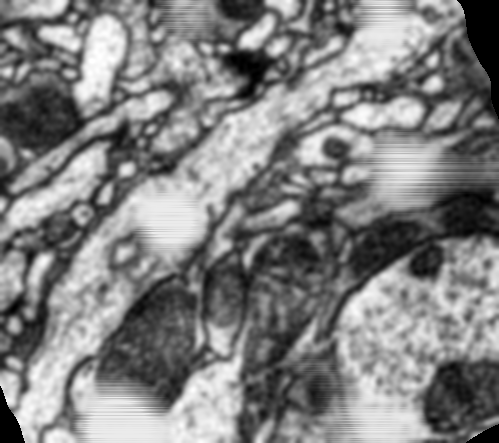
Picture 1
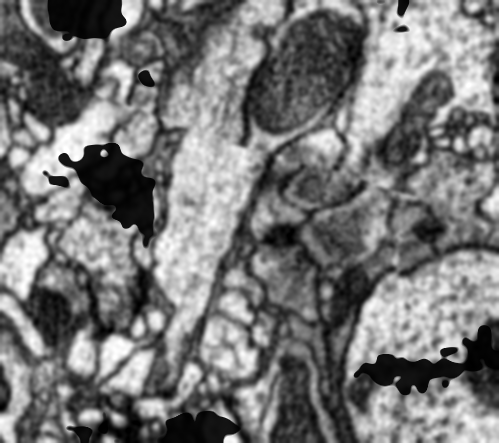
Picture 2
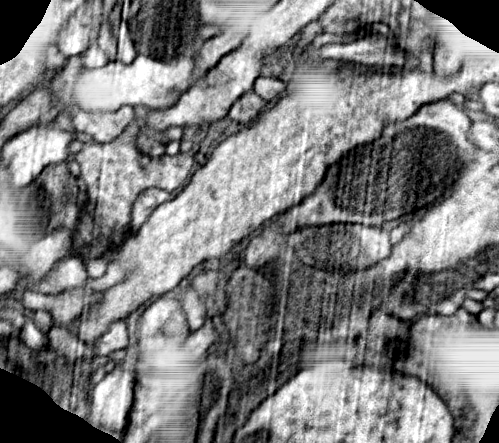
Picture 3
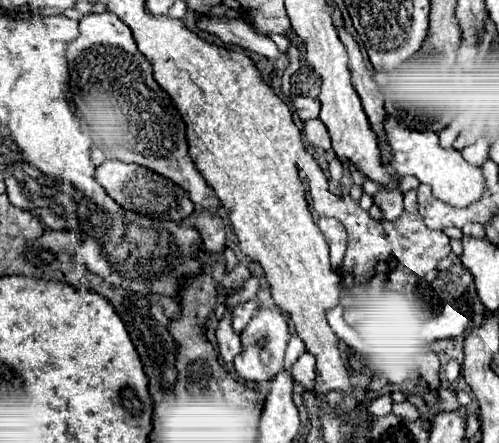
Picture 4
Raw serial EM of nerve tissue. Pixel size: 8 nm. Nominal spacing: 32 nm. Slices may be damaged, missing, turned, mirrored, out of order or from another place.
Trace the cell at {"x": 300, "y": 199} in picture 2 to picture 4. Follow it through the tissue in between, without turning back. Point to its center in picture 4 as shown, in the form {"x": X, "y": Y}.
{"x": 140, "y": 190}

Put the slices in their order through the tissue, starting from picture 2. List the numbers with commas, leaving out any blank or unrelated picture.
2, 3, 4, 1

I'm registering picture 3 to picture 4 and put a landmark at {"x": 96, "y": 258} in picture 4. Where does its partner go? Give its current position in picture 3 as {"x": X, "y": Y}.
{"x": 351, "y": 327}

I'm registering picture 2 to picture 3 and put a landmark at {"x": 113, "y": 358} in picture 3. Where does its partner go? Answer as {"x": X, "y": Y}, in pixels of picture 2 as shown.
{"x": 198, "y": 394}

